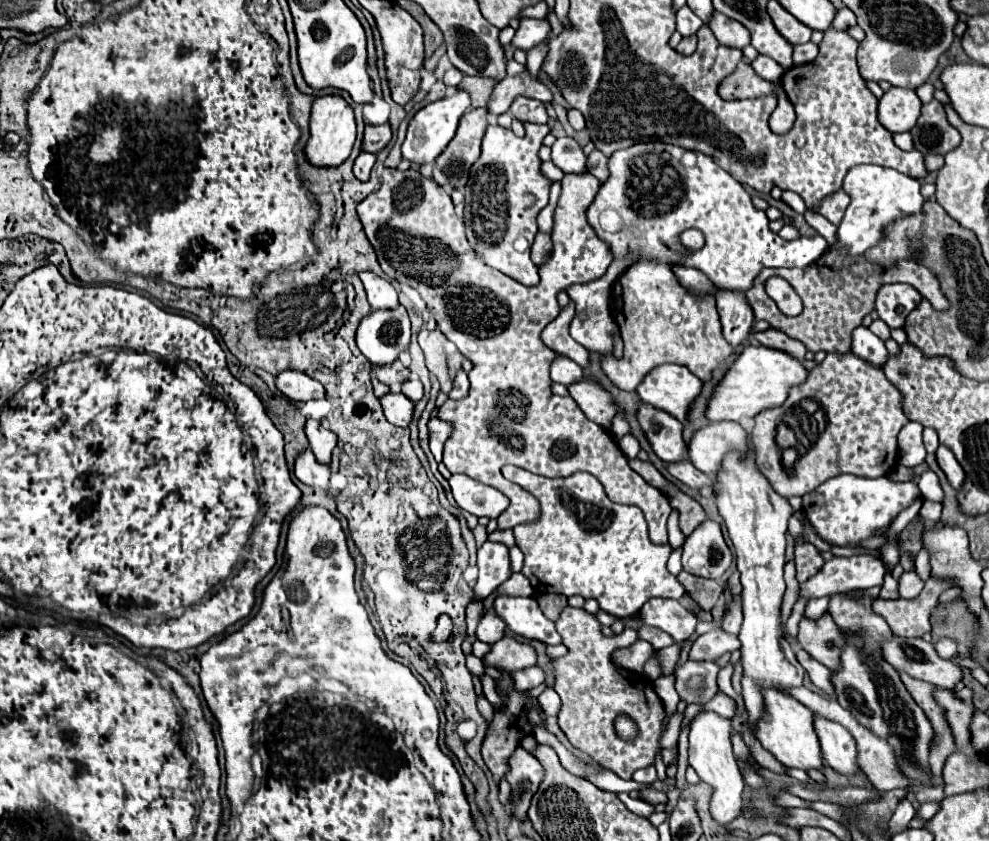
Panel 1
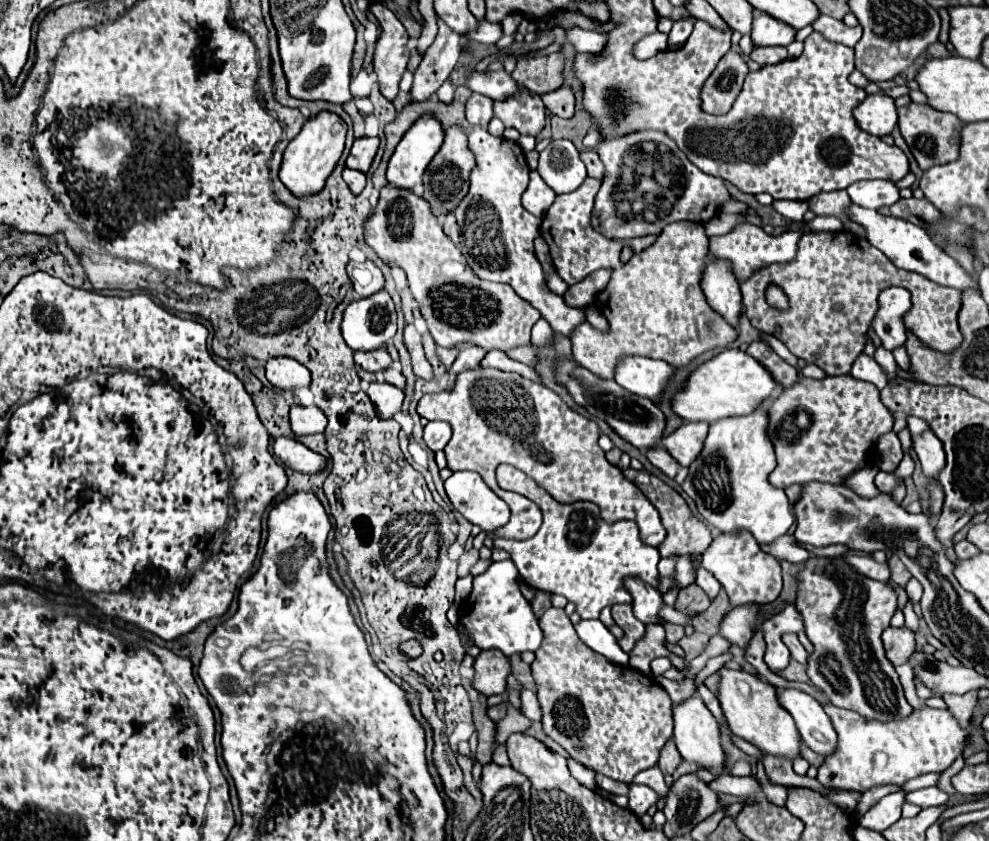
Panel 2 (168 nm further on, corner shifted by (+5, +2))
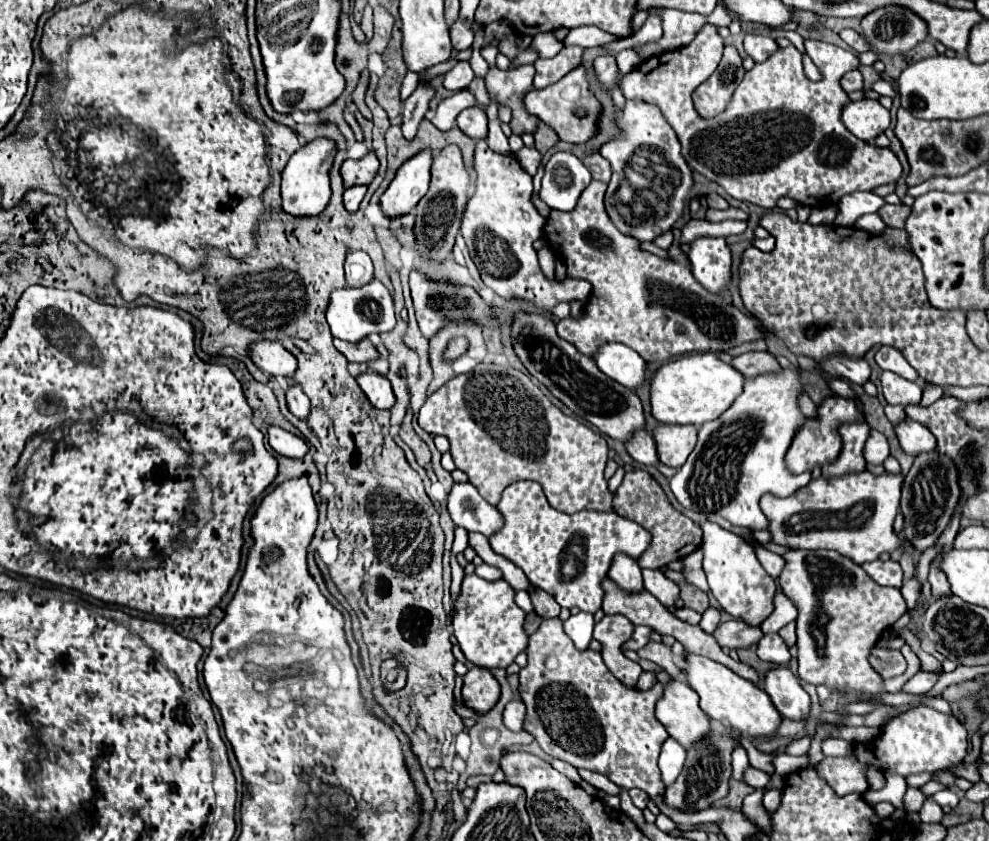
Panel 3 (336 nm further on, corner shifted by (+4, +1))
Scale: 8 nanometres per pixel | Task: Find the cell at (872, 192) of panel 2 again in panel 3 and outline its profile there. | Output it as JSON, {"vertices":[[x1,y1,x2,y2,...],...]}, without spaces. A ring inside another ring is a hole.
{"vertices":[[861,191,861,193,849,193,845,197,841,197,839,207,841,213,835,219,835,225,855,225,855,221,861,215,867,213,875,213,885,205,885,199,873,191]]}

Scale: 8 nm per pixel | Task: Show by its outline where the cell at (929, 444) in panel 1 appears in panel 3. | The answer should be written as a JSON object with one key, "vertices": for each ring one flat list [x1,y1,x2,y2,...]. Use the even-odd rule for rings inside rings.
{"vertices":[[883,371,881,385,889,405,909,405,921,401,921,387,909,379,901,379,901,375]]}

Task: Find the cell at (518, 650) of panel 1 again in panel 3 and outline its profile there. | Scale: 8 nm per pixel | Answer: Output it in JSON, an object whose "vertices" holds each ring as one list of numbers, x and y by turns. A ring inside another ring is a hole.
{"vertices":[[471,667,463,681,463,699,467,707,475,709,477,713,487,713,497,703,501,687,489,669]]}

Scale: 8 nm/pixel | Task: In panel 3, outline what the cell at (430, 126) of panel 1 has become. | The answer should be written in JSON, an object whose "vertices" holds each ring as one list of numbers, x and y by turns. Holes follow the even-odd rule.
{"vertices":[[419,151,413,159,407,159,395,173,387,191,381,195,381,207,385,217,397,217,409,213,417,201,427,193,431,169,431,151]]}

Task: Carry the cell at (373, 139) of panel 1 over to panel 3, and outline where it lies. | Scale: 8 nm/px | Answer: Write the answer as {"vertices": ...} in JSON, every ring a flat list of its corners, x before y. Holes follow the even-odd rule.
{"vertices":[[369,151,361,159,345,159,343,165,341,165,343,185,345,187,351,187,351,185,369,185,371,179,375,177,377,169,379,169,379,159,377,159,375,151]]}

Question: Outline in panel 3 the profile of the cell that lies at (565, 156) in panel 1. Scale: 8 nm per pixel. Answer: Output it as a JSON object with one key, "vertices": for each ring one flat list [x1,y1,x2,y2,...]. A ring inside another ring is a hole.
{"vertices":[[557,151,545,163,539,197,551,209,571,211,589,181,589,169,571,151]]}

